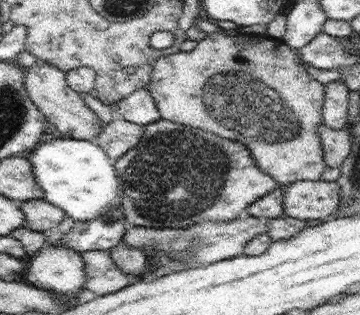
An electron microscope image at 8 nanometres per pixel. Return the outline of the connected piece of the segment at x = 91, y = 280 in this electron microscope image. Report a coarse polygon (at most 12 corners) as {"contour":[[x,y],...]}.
{"contour":[[108,250],[83,251],[85,288],[98,296],[139,280]]}

